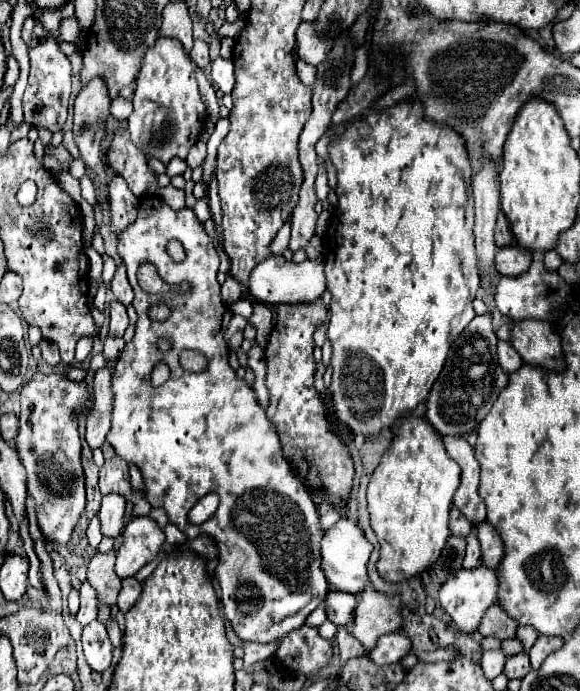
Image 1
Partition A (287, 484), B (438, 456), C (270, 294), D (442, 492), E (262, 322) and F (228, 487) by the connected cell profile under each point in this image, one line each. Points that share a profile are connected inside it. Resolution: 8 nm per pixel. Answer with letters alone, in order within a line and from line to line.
A F
B D
C
E

